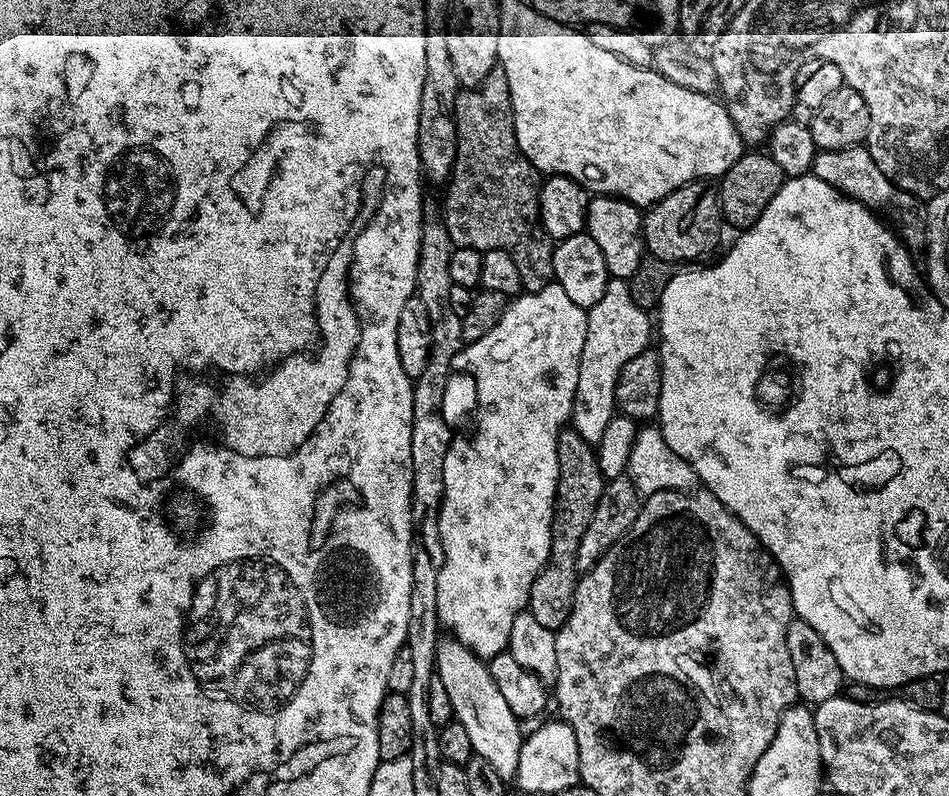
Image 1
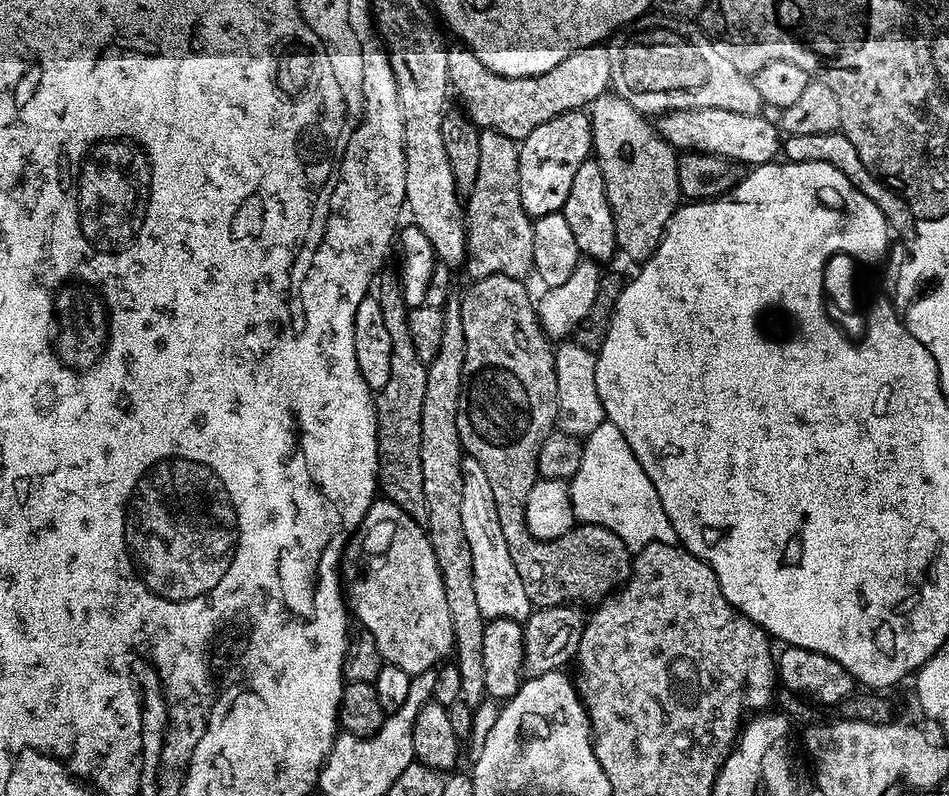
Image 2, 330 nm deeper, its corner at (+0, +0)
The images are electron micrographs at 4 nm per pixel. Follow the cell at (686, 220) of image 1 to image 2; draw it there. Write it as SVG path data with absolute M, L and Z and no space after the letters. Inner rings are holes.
M615 91L602 93L590 105L592 121L592 150L594 159L602 170L602 182L606 182L606 198L610 202L610 210L614 214L614 230L616 231L616 247L625 252L635 262L649 260L660 240L664 237L664 228L670 222L677 208L682 203L678 184L678 152L673 148L655 127L644 121L636 104L626 102Z

